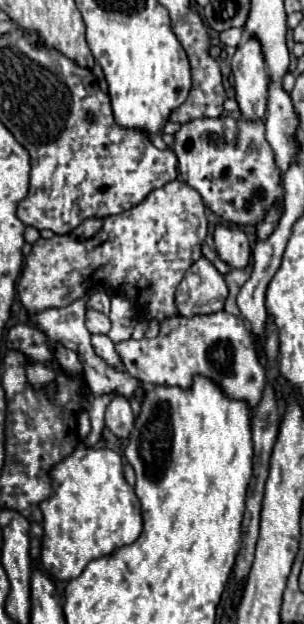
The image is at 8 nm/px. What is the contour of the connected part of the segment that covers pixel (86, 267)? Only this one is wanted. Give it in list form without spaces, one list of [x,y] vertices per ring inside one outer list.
[[[173,180],[171,184],[165,184],[163,188],[151,192],[147,200],[143,200],[143,204],[131,208],[129,212],[107,216],[99,232],[99,246],[93,246],[89,240],[77,240],[73,236],[53,236],[51,240],[39,238],[33,244],[31,254],[25,258],[25,266],[17,282],[19,300],[27,314],[33,316],[49,308],[65,308],[77,298],[81,298],[85,292],[93,290],[97,282],[107,282],[113,290],[123,292],[137,308],[141,308],[141,316],[145,320],[157,318],[161,322],[167,316],[175,316],[175,290],[191,264],[195,264],[201,258],[201,244],[207,236],[207,218],[203,220],[203,216],[205,208],[199,192],[187,186],[183,180]]]

